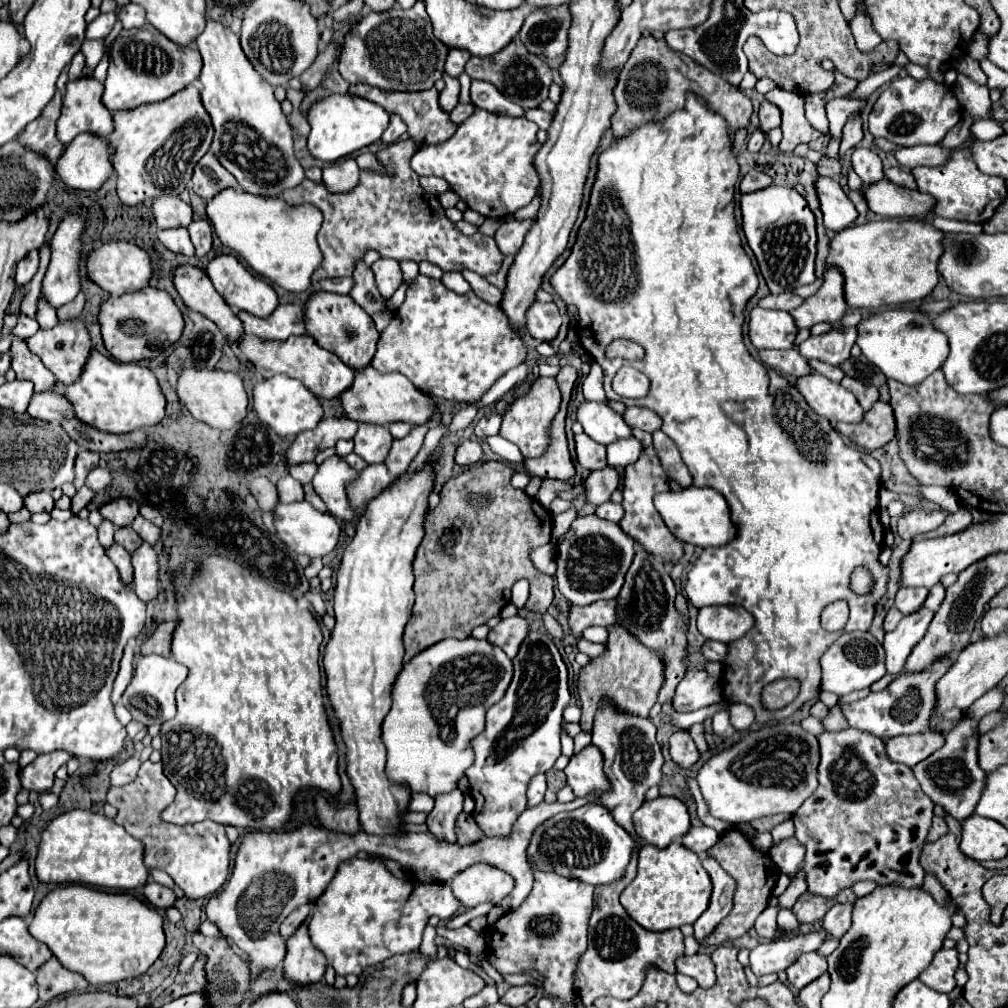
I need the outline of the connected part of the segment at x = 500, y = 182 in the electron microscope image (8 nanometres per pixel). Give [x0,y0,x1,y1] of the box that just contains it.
[411,108,541,218]

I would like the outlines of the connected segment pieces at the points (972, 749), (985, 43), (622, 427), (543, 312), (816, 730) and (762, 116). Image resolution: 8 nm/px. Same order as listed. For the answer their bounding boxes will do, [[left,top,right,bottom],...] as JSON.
[[913,686,1005,820],[969,32,989,62],[577,400,631,446],[527,302,561,342],[801,716,825,736],[759,102,781,132]]

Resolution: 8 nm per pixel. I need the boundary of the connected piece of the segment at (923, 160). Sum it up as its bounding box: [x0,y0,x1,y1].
[895,146,951,170]

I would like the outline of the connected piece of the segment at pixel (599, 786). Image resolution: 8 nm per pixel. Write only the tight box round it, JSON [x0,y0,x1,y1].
[565,744,609,796]

